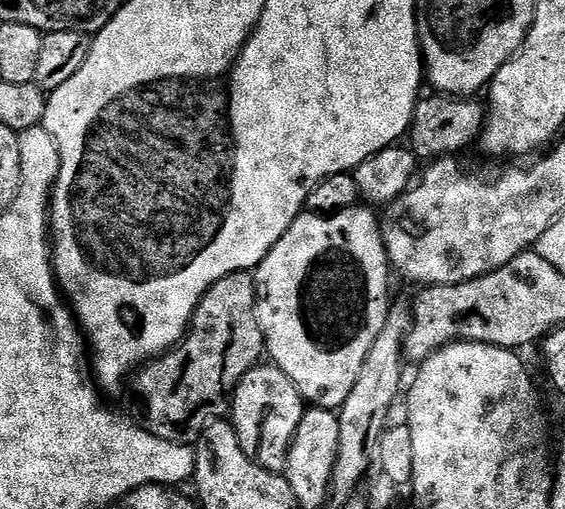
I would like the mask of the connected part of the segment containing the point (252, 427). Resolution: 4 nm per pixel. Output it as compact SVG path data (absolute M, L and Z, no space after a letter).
M273 364L253 366L234 389L234 431L244 452L266 470L285 471L290 442L294 438L303 413L304 399L296 384L292 384L292 380L288 380L283 370Z

